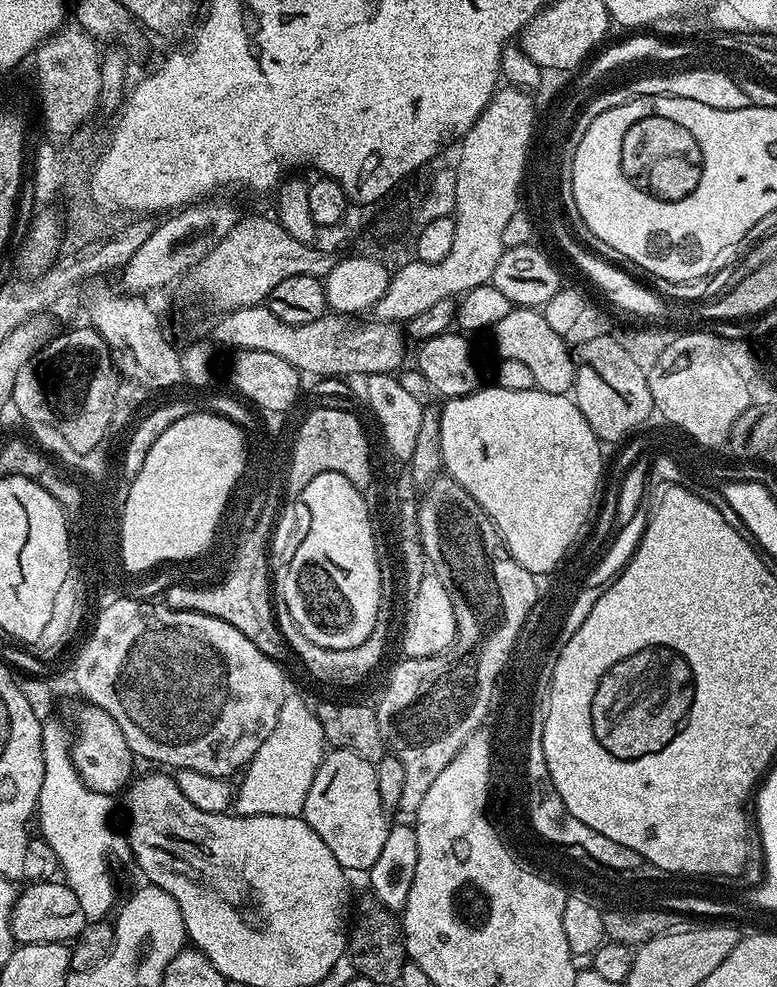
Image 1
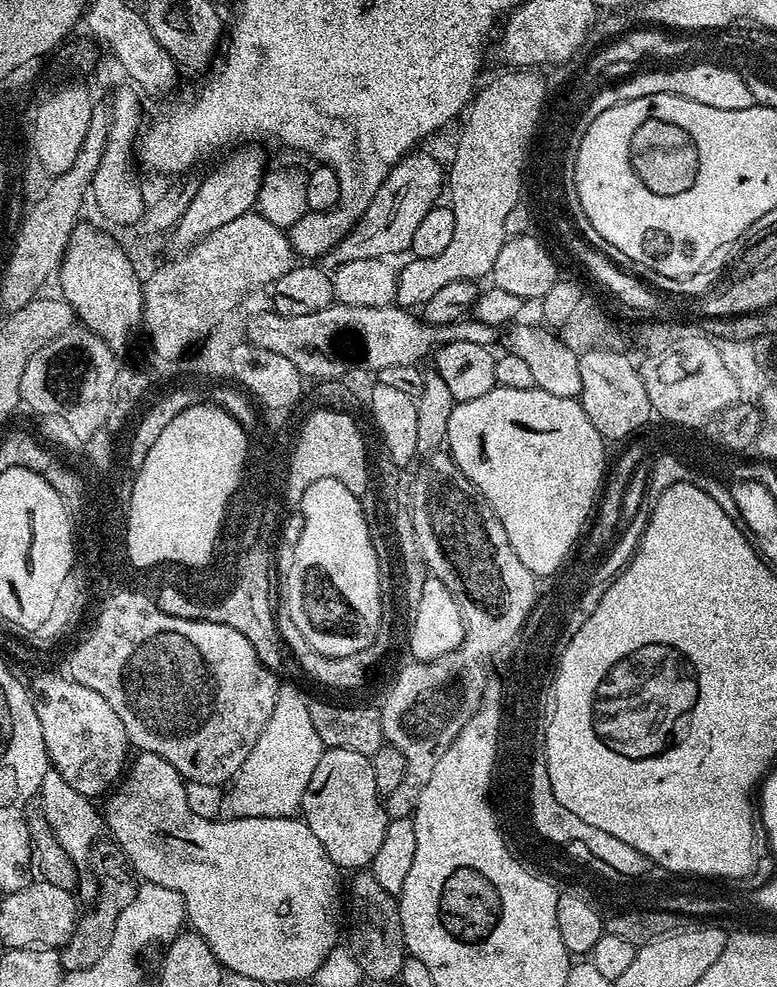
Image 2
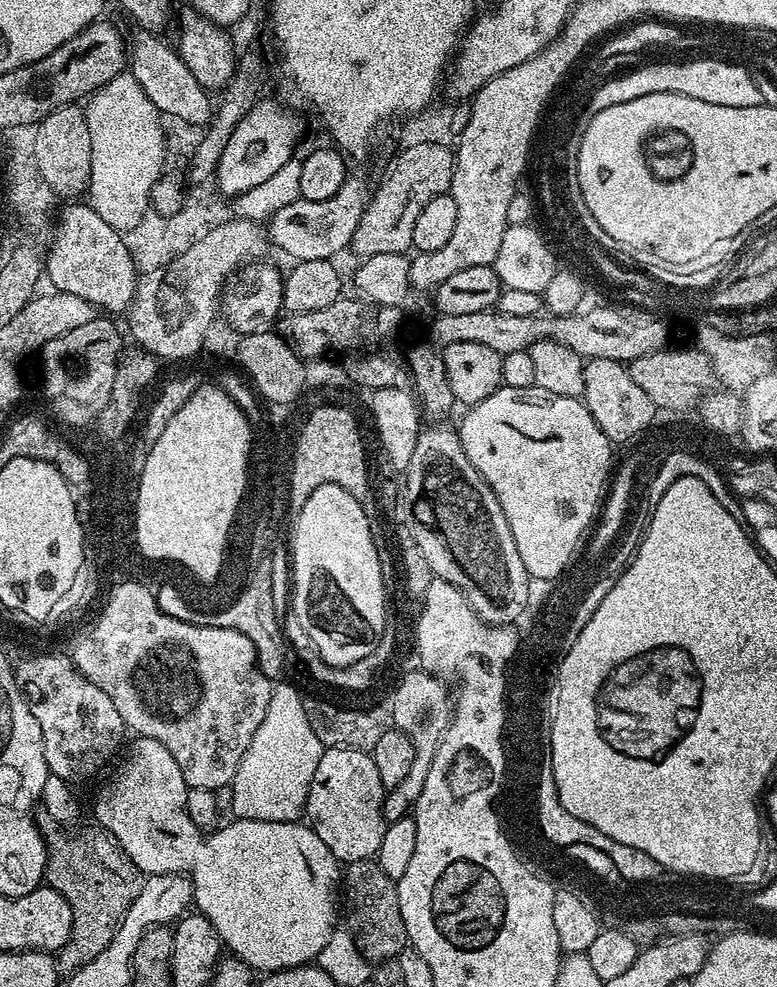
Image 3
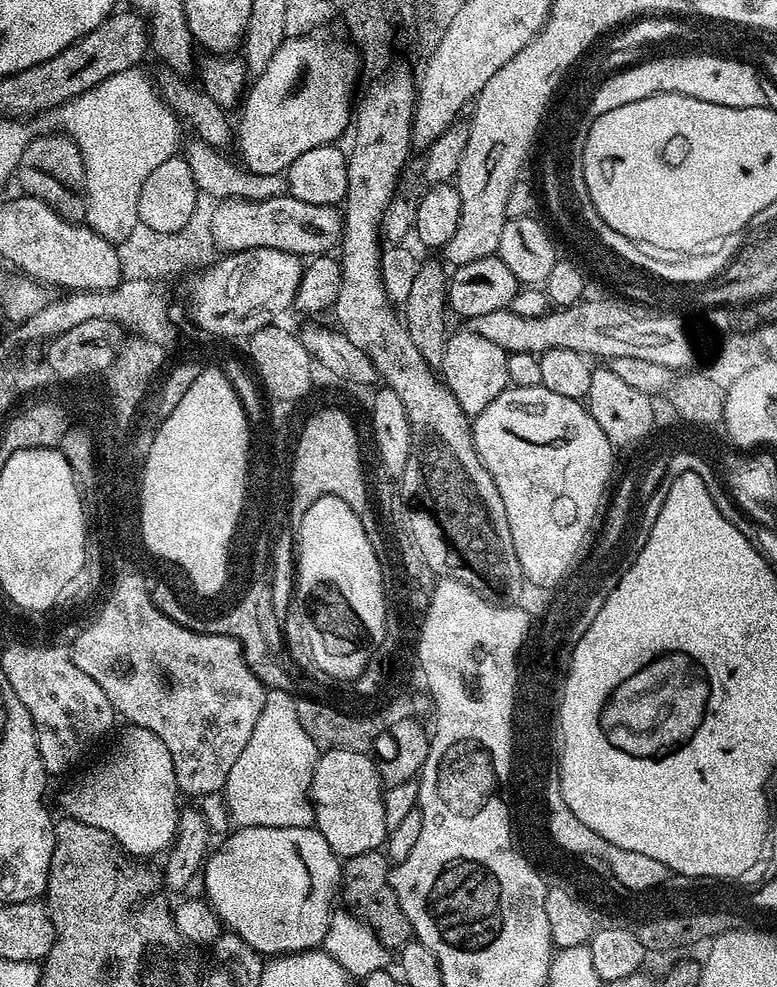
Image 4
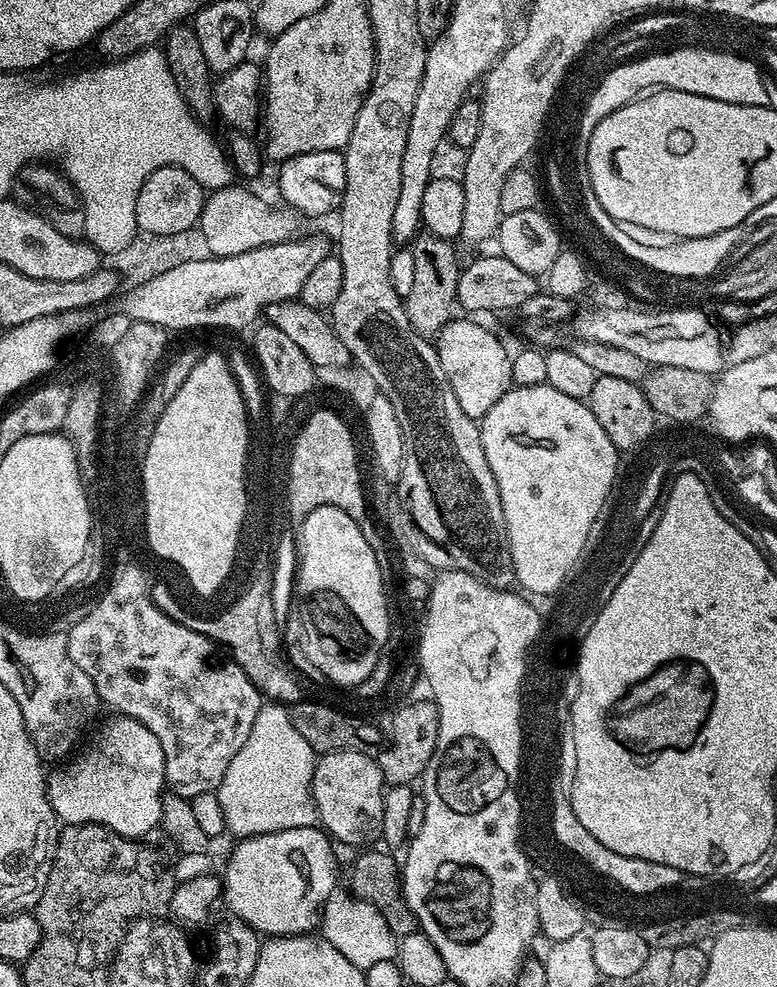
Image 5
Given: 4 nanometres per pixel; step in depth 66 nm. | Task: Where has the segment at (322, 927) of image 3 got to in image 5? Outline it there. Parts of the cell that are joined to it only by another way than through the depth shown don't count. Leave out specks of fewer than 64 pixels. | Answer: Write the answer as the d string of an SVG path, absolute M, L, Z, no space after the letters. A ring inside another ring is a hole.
M117 715L96 736L96 741L79 754L73 755L67 762L47 773L46 791L48 801L54 810L57 820L61 825L71 826L73 824L101 824L109 828L111 832L117 832L120 836L129 838L144 838L151 828L161 827L163 798L166 793L164 783L164 771L166 762L162 754L162 742L129 716ZM319 827L295 828L271 832L261 836L241 839L240 844L228 856L228 865L222 871L222 900L228 903L228 912L259 932L261 937L306 936L315 933L320 926L320 914L332 892L337 891L336 852L327 832Z

